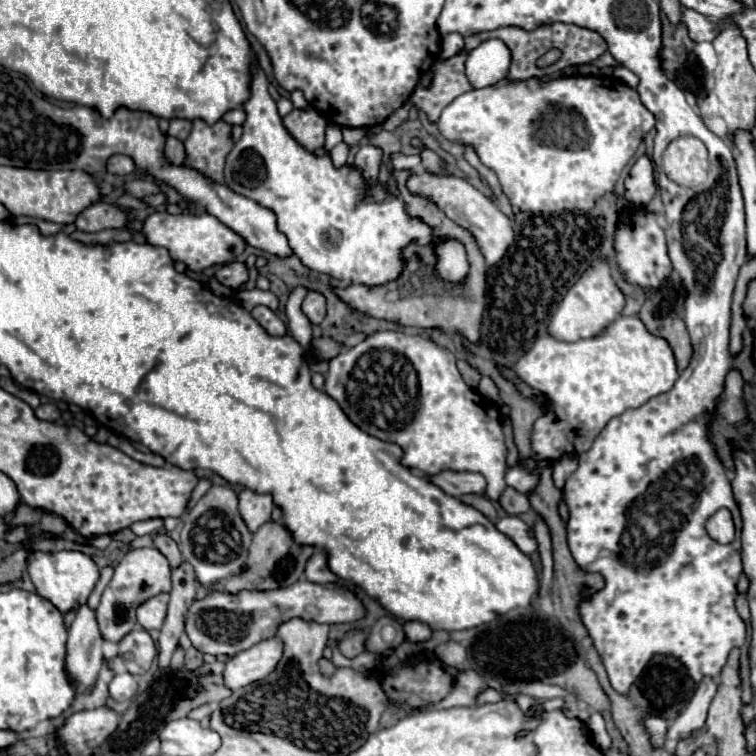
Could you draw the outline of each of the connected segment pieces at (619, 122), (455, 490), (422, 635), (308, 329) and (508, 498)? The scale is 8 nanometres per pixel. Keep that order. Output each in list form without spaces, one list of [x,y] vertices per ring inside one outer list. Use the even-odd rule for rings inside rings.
[[[580,75],[562,76],[551,83],[541,83],[537,79],[511,83],[503,79],[501,83],[495,83],[491,87],[473,89],[465,95],[459,95],[451,105],[443,109],[439,117],[441,133],[449,141],[461,141],[465,145],[473,145],[477,155],[481,157],[481,163],[493,169],[495,175],[499,177],[501,189],[511,201],[511,205],[517,205],[521,211],[531,213],[561,213],[573,209],[589,211],[599,197],[613,191],[623,167],[635,155],[643,135],[647,135],[653,127],[655,117],[645,109],[645,105],[641,105],[639,93],[635,89],[627,87],[621,81],[615,81],[613,77],[611,79],[607,77],[606,87],[600,77]],[[567,99],[581,99],[581,111],[575,111],[575,107],[569,105]],[[585,121],[589,121],[589,145],[587,145]]]
[[[443,471],[439,475],[429,477],[435,485],[439,485],[447,495],[461,497],[467,493],[485,495],[485,477],[481,473],[455,473],[455,471]]]
[[[407,621],[403,623],[403,629],[407,633],[407,639],[413,641],[413,643],[419,643],[419,641],[425,641],[431,637],[431,629],[425,625],[425,623],[419,623],[419,621]]]
[[[303,286],[295,287],[291,291],[287,307],[285,307],[287,319],[289,319],[289,331],[301,347],[307,347],[309,341],[312,340],[312,324],[301,310],[302,302],[307,293],[307,288]]]
[[[511,487],[505,489],[505,493],[501,495],[501,501],[499,501],[499,503],[501,503],[501,507],[503,507],[509,515],[519,515],[519,513],[525,513],[525,511],[531,509],[531,503],[529,503],[527,495],[517,493],[517,491],[511,489]]]

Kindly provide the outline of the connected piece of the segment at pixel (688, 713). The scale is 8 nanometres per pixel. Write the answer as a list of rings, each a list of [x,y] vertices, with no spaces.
[[[709,677],[703,679],[693,699],[687,703],[685,711],[681,711],[681,715],[669,723],[667,737],[675,741],[683,741],[683,739],[689,739],[693,731],[703,727],[707,719],[707,709],[711,705],[711,699],[715,697],[715,691],[717,691],[717,683]]]

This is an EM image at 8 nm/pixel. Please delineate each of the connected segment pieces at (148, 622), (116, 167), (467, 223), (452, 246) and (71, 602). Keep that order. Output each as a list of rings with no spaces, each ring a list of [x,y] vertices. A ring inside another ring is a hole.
[[[159,593],[157,597],[151,597],[149,601],[141,603],[137,607],[137,621],[147,629],[161,629],[165,615],[167,615],[167,603],[169,603],[169,595]]]
[[[113,155],[113,157],[109,157],[105,169],[107,169],[107,173],[113,173],[113,175],[129,175],[137,167],[129,155]]]
[[[429,171],[423,173],[411,173],[407,179],[409,193],[417,193],[417,197],[425,197],[427,201],[433,201],[437,209],[441,209],[451,221],[457,221],[463,229],[469,229],[473,237],[477,237],[477,245],[481,245],[481,253],[487,261],[487,265],[495,265],[505,255],[507,247],[513,243],[515,233],[511,227],[511,219],[491,201],[487,199],[479,189],[475,189],[467,179],[457,175],[435,175]]]
[[[445,241],[435,249],[439,261],[437,261],[437,273],[443,279],[449,281],[459,281],[467,275],[469,271],[469,263],[467,263],[467,255],[465,249],[461,247],[461,243],[457,241]]]
[[[31,551],[27,561],[29,561],[27,571],[29,571],[29,577],[31,577],[37,593],[41,597],[45,597],[47,601],[51,601],[63,615],[85,605],[95,583],[99,581],[99,567],[93,563],[91,557],[87,557],[79,551],[59,551],[59,553]]]

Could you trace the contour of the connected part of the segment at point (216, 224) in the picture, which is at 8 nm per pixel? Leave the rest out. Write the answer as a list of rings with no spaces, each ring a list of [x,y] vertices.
[[[151,213],[143,223],[143,233],[149,245],[165,247],[171,253],[173,261],[185,263],[191,271],[203,271],[213,265],[231,263],[245,249],[245,241],[209,213]]]

